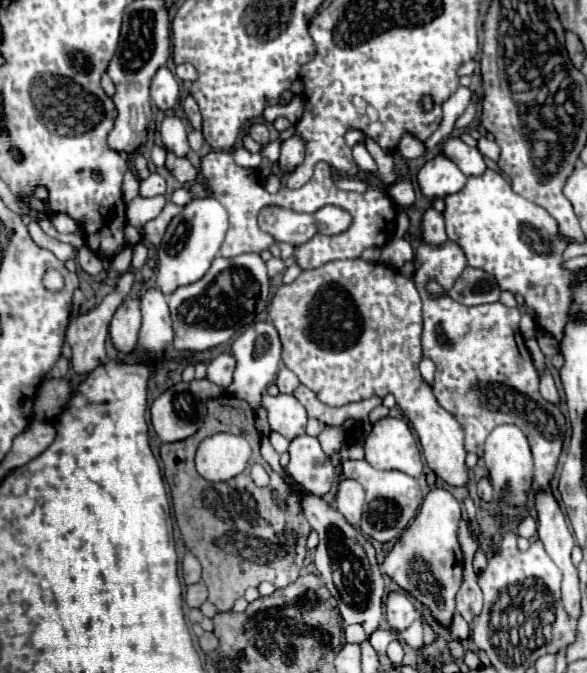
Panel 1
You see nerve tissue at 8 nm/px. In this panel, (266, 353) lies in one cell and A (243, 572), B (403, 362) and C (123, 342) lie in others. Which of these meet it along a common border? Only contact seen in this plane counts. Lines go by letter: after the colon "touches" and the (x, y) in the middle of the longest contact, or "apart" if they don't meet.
A: touches (240, 398)
B: touches (279, 339)
C: apart

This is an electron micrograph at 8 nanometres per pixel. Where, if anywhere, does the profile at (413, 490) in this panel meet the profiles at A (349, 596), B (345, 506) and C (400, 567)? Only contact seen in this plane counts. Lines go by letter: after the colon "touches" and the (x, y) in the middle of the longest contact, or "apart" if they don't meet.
A: touches (363, 534)
B: touches (360, 484)
C: touches (407, 526)

